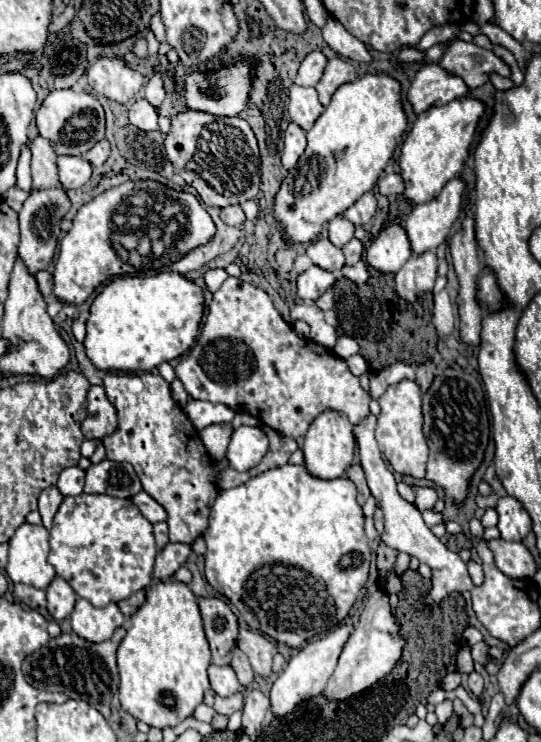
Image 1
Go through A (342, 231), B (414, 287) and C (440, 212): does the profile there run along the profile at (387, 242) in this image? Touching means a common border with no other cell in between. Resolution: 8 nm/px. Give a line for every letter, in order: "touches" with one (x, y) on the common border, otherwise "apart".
A: apart
B: touches (404, 264)
C: touches (407, 238)

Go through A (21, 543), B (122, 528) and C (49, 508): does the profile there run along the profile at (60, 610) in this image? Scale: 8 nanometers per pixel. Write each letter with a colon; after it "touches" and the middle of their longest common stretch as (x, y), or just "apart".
A: touches (50, 582)
B: touches (68, 584)
C: apart

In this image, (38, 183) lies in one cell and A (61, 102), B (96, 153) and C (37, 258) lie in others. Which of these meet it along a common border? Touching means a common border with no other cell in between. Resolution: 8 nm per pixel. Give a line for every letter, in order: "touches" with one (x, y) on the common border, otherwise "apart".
A: touches (50, 144)
B: apart
C: touches (45, 189)

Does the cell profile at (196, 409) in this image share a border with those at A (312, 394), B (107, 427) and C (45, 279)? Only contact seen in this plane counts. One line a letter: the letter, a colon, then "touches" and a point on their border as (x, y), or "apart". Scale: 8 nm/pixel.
A: touches (214, 402)
B: apart
C: apart

